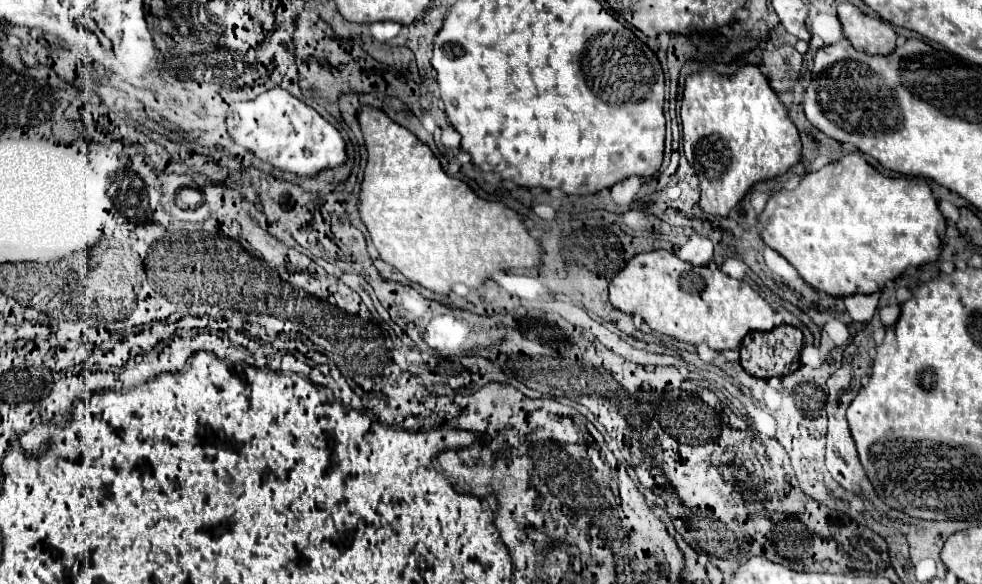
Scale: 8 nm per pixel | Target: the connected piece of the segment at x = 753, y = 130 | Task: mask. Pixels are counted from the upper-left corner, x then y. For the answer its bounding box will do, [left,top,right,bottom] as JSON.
[680,65,802,217]

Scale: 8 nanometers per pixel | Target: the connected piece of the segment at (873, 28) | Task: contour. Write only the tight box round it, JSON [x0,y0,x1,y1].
[838,3,896,55]

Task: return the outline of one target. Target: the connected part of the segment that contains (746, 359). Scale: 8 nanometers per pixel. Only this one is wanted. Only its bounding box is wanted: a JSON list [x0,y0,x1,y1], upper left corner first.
[740,325,804,379]

